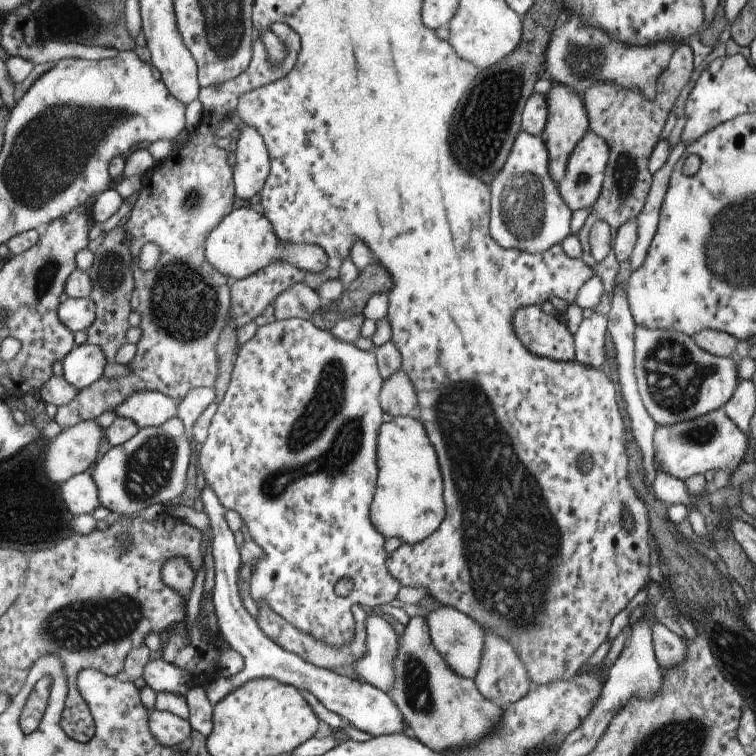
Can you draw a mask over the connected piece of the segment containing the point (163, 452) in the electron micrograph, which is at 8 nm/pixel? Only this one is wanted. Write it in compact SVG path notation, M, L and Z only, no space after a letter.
M179 417L156 427L140 428L129 440L112 446L89 470L97 487L101 507L121 516L136 516L152 504L164 506L185 488L189 444Z

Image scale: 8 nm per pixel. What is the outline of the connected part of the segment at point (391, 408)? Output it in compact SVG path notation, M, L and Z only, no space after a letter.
M395 371L386 381L382 381L379 393L380 409L393 417L407 417L414 415L416 396L410 378L403 371Z

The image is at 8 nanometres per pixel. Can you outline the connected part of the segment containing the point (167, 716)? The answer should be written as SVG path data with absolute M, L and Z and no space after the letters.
M155 709L148 715L148 729L155 742L166 747L177 746L191 734L191 720L183 720L167 711Z

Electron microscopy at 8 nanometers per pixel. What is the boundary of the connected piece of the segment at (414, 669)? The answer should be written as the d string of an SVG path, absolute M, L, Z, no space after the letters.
M422 615L411 617L404 626L392 667L394 681L387 694L411 728L413 736L432 751L474 745L498 725L502 710L483 698L471 679L460 677L445 664L430 641Z

